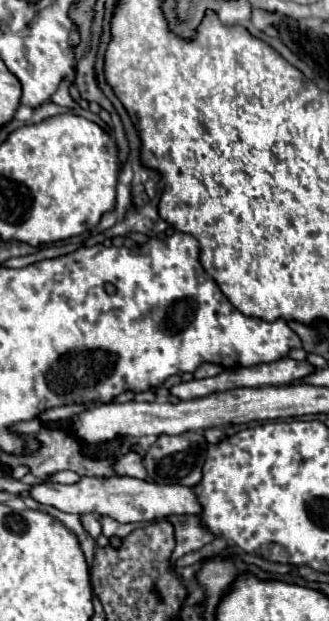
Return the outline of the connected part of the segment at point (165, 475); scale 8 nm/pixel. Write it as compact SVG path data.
M188 431L182 435L160 435L146 453L146 473L156 483L178 483L194 487L202 479L206 451L208 441L200 431Z

